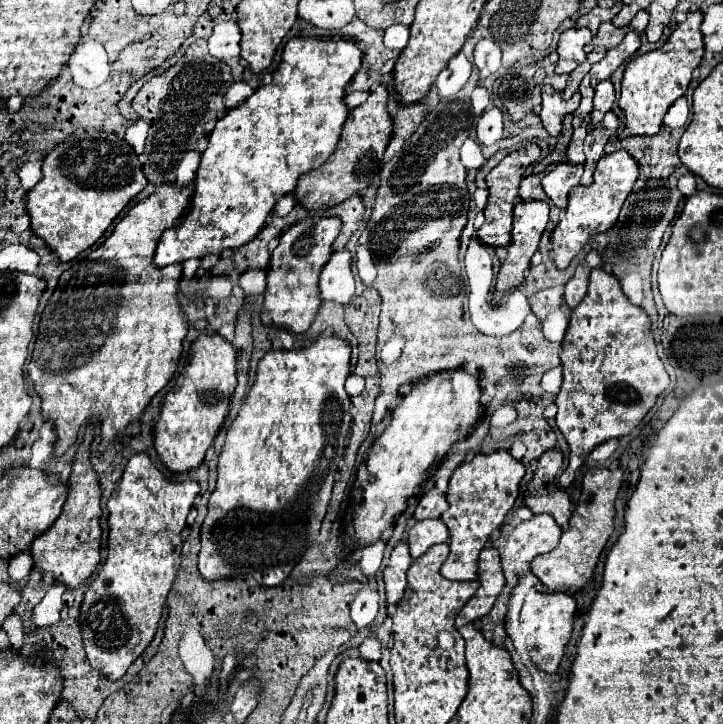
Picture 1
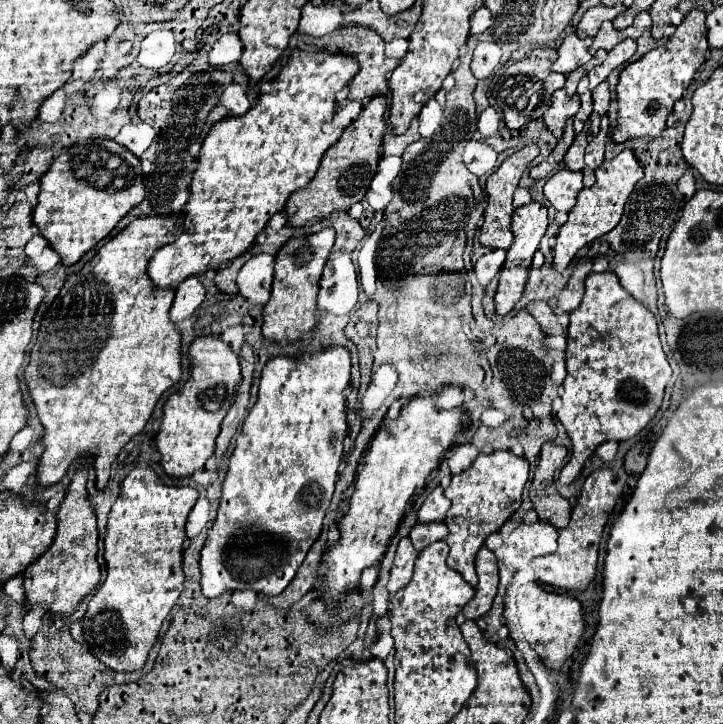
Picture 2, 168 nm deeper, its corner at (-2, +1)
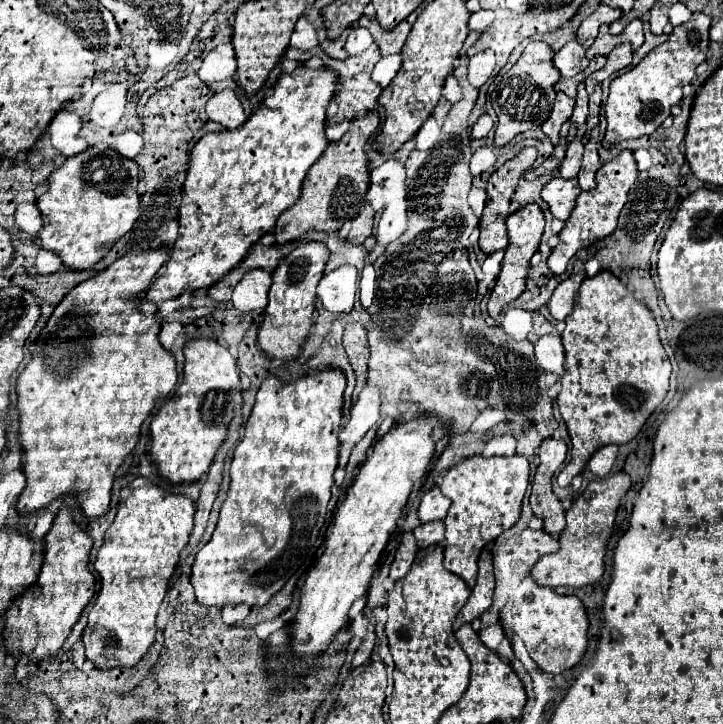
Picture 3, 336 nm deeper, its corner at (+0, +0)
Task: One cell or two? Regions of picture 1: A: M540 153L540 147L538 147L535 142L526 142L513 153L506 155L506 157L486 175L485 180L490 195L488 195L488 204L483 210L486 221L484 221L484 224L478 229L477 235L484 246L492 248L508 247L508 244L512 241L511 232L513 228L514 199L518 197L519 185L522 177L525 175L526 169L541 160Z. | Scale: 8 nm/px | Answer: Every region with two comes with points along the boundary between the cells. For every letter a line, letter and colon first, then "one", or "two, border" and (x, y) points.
A: one

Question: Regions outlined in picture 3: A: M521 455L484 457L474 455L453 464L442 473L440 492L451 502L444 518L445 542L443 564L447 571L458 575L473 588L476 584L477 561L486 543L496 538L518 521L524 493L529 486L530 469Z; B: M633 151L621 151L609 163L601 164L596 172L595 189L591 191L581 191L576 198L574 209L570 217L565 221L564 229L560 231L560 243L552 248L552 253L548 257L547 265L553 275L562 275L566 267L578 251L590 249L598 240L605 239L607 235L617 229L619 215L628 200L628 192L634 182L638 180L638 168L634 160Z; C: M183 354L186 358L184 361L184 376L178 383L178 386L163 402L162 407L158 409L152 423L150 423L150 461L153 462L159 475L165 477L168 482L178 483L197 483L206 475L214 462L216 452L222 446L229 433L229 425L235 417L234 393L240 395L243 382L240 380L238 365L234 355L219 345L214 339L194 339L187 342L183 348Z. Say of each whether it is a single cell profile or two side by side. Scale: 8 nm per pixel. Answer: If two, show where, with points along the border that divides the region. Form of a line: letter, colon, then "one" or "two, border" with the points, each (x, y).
A: one
B: one
C: one

